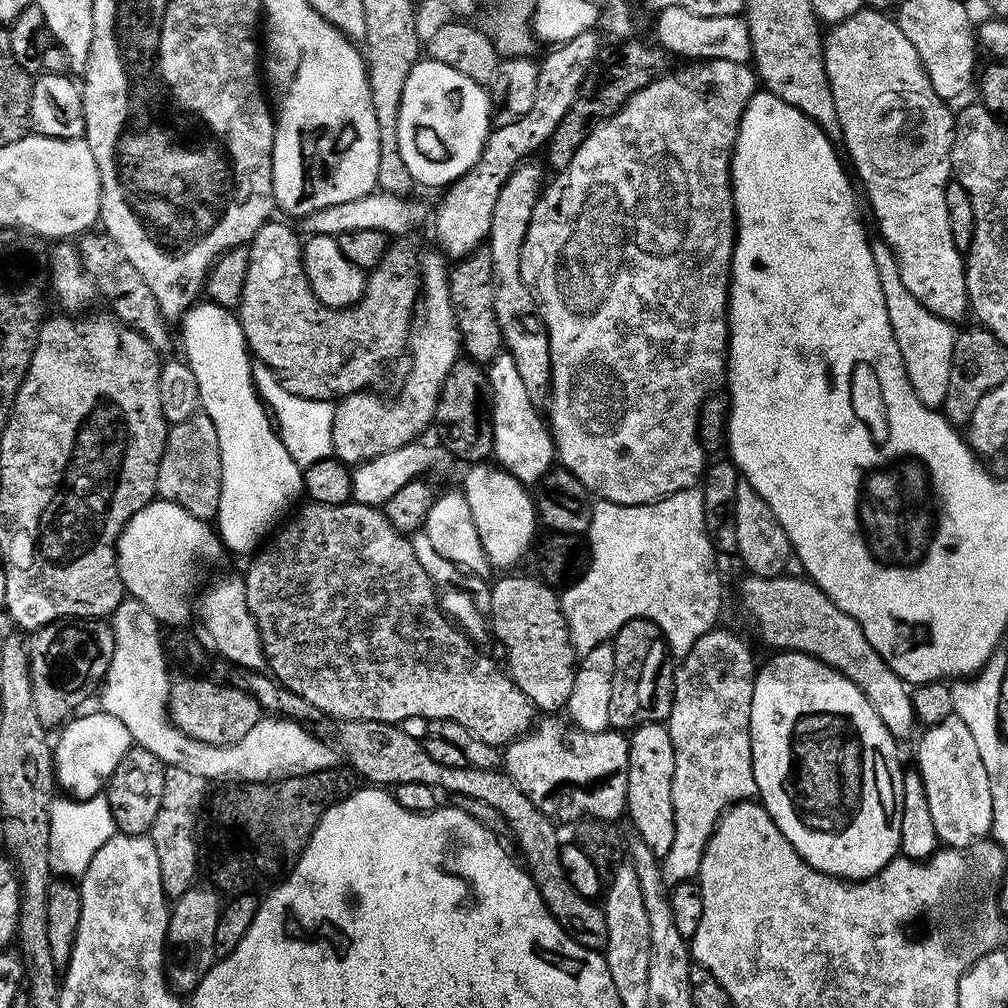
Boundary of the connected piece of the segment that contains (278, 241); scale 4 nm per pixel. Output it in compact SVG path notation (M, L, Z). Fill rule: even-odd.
M273 218L252 236L248 248L250 266L246 270L238 319L249 353L274 372L286 390L294 395L332 402L349 396L351 392L363 392L376 386L372 384L379 382L384 367L409 351L414 313L420 299L418 251L404 238L397 240L400 240L397 244L396 241L389 243L380 265L367 273L359 304L351 304L348 308L327 308L314 294L304 273L302 240L296 237L290 225Z

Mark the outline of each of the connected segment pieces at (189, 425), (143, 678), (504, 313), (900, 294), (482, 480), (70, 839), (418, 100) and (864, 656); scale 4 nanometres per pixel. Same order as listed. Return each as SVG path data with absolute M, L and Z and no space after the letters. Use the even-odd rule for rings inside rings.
M197 414L186 418L186 422L178 422L168 429L168 437L164 443L164 453L158 466L158 478L156 479L156 496L161 500L169 500L182 510L194 514L199 520L211 521L216 515L220 505L220 491L222 490L222 454L216 444L216 431L214 422L203 414Z
M125 598L112 613L110 623L114 630L114 658L110 658L108 673L105 674L98 692L99 707L118 718L118 722L122 722L126 730L130 730L135 747L150 750L150 754L154 754L154 758L161 760L165 766L178 766L181 770L198 774L209 782L224 780L227 776L232 782L272 782L285 776L311 776L314 772L331 769L336 756L338 760L337 749L333 745L332 749L326 741L319 740L310 729L303 728L296 721L299 719L281 718L276 714L265 715L244 737L238 738L238 742L233 744L207 744L198 742L198 738L182 734L182 730L178 730L178 726L174 726L168 717L168 691L172 689L173 681L168 680L170 660L166 655L166 644L162 636L160 640L160 621L154 618L154 614L150 614L150 610L146 610L146 606L142 606L142 602Z
M521 162L512 169L510 178L494 202L494 218L490 218L490 230L486 247L490 250L492 263L492 285L494 286L494 318L498 318L498 330L503 347L514 358L518 374L522 378L526 395L534 402L537 410L543 409L552 390L552 367L550 366L550 338L536 303L536 295L526 286L520 276L522 266L522 242L526 242L526 230L534 214L534 206L546 184L545 169L533 162Z
M873 239L870 247L878 270L878 282L882 282L882 298L886 298L886 314L890 314L890 330L894 334L894 342L898 342L910 386L914 394L918 394L918 402L922 402L922 406L943 409L950 383L950 358L954 354L957 329L949 321L930 314L930 310L926 310L926 306L922 306L922 302L918 302L918 298L906 290L902 274L898 274L898 262L884 239Z
M476 462L469 468L472 469L464 476L462 491L466 503L470 505L470 518L474 518L474 526L478 526L482 550L486 550L486 558L492 563L493 569L515 569L512 567L527 552L529 555L538 536L538 517L533 493L521 480L514 478L514 474L495 462Z
M107 795L91 796L85 800L75 798L53 799L50 810L50 846L48 861L53 873L60 878L79 878L94 859L94 854L106 846L110 837L117 835L116 823L110 814Z
M427 58L419 60L414 66L414 70L410 70L410 78L406 78L406 90L402 90L402 106L398 110L398 150L402 154L402 162L406 162L406 170L410 170L413 181L417 185L425 184L428 188L441 187L440 189L443 189L445 186L453 184L459 176L465 176L477 164L484 149L484 143L488 141L490 125L493 123L493 121L491 122L492 116L494 120L494 108L492 112L491 106L493 107L485 85L466 78L466 74L458 74L458 70L450 70L450 66L442 66L442 62L434 62Z
M748 574L745 577L740 584L740 608L756 627L757 634L770 647L776 648L772 650L804 652L850 678L850 682L854 682L854 686L866 694L870 706L874 706L874 714L882 718L886 730L890 730L897 741L904 742L912 728L917 727L912 693L905 680L890 670L878 650L866 642L866 634L862 634L860 623L850 618L850 614L843 612L807 578L799 580L791 574L771 578Z

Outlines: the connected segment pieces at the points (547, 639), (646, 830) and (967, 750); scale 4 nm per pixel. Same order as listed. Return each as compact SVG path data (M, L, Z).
M516 574L501 575L504 577L491 585L490 632L500 639L508 655L506 671L518 690L526 694L533 708L544 714L556 714L570 698L578 653L572 646L557 589L535 575L512 575Z
M667 723L643 724L631 729L628 736L630 758L626 766L626 820L632 823L635 839L646 842L650 854L661 858L669 853L674 837L674 807L671 805L671 790L674 779L674 745L668 733Z
M953 714L946 718L946 722L938 722L938 726L927 729L923 733L925 736L920 740L920 749L916 752L918 769L922 782L925 784L926 800L929 802L930 816L934 820L934 828L937 830L939 839L950 848L969 848L977 840L987 837L992 831L992 803L990 802L990 778L986 778L986 769L982 766L982 757L978 755L978 749L974 742L974 737L970 734L970 729L966 727L966 722L962 722Z

